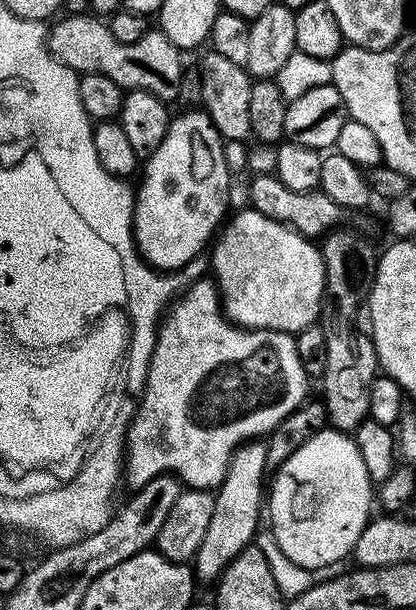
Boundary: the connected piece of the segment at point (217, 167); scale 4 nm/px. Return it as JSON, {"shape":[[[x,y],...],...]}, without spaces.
{"shape":[[[183,111],[180,114],[172,120],[165,139],[161,139],[161,147],[157,147],[142,166],[143,182],[139,189],[137,185],[131,224],[135,229],[135,247],[139,256],[160,271],[182,270],[184,265],[200,256],[203,248],[206,250],[212,244],[217,230],[228,216],[227,200],[231,197],[231,173],[227,170],[227,157],[223,154],[225,142],[217,127],[213,127],[206,111]]]}

